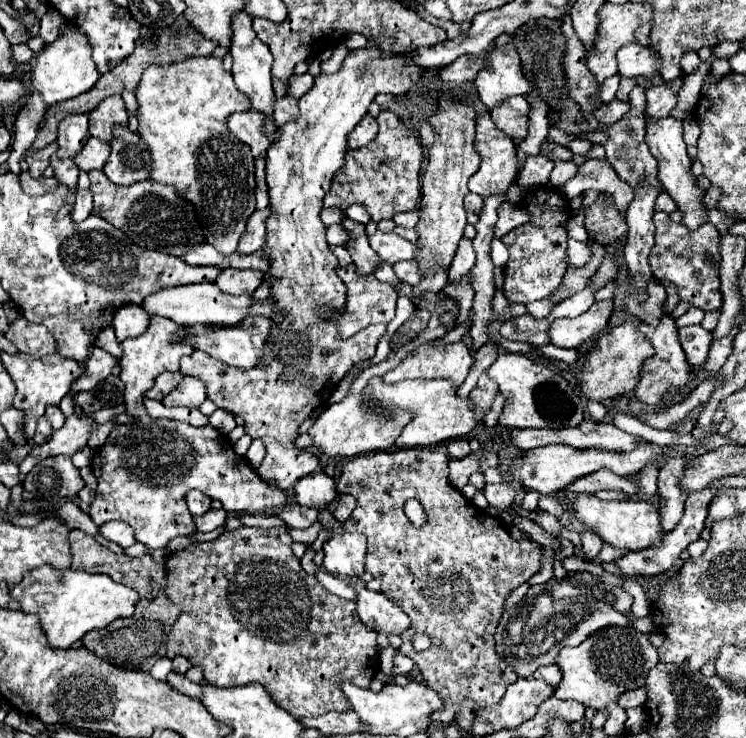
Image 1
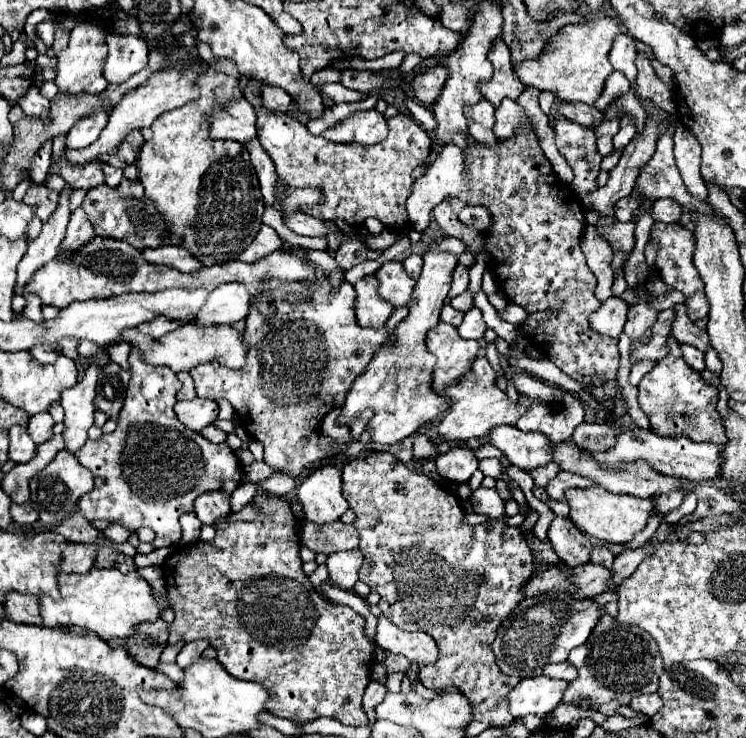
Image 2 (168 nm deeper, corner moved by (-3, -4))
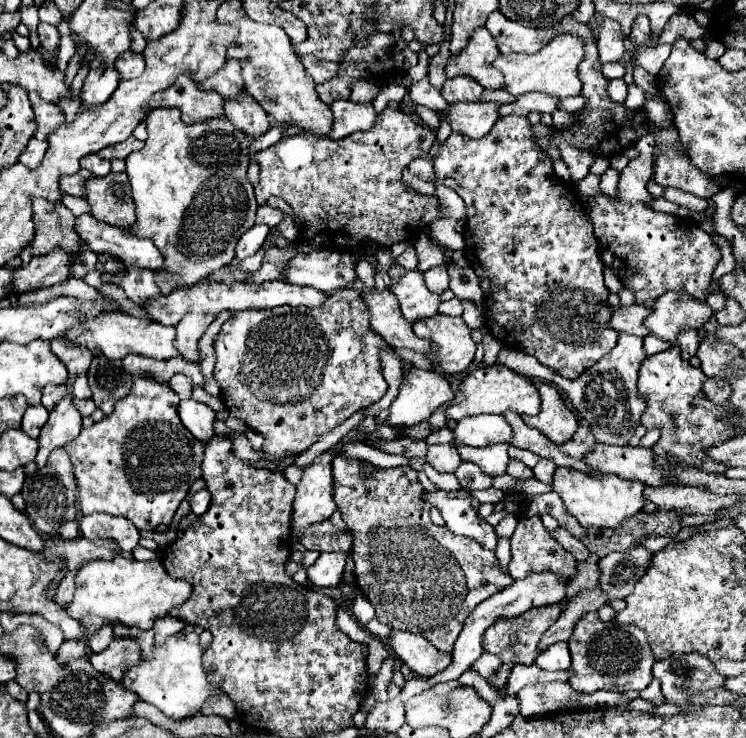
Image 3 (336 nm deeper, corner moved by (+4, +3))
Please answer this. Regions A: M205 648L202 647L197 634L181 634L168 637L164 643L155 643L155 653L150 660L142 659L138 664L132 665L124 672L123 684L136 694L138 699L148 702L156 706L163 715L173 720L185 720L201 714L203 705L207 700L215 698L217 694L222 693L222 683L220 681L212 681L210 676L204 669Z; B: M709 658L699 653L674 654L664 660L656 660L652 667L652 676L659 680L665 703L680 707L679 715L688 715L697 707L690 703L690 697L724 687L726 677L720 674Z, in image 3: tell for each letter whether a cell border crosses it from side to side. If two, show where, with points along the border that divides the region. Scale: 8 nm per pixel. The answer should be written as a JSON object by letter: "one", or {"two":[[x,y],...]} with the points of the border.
{"A":"one","B":"one"}

